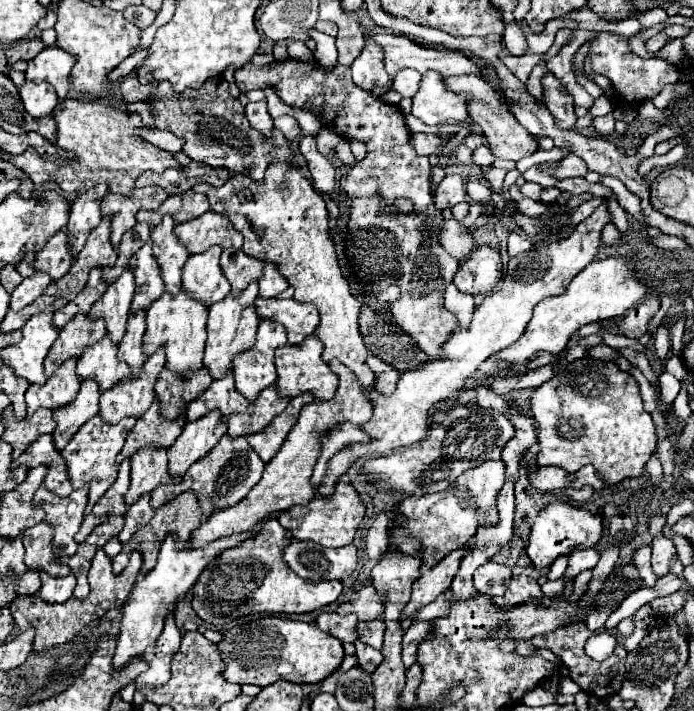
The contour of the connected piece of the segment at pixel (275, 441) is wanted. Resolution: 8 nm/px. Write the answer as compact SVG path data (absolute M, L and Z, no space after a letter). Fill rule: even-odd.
M311 394L295 396L291 400L291 404L281 414L277 414L269 426L265 426L261 432L247 436L251 448L261 456L263 462L269 462L275 456L279 444L283 444L283 440L289 434L289 430L293 428L293 424L297 424L297 416L301 412L301 406L307 404L309 400L313 400Z

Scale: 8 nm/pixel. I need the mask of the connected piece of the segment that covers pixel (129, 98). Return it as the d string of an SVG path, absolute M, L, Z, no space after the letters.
M129 74L121 80L119 92L125 102L137 102L137 100L147 100L149 98L149 88L141 86L135 74Z

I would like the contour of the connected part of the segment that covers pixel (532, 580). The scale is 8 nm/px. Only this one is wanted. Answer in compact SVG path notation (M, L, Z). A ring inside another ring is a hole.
M531 564L523 566L521 574L511 576L507 592L501 598L493 598L493 602L499 608L507 608L507 606L521 604L521 602L525 602L529 598L539 598L541 596L541 588L537 584L537 578L539 578L539 572L535 572Z

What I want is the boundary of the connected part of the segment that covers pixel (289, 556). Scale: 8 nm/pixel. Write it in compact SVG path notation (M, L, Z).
M293 540L283 550L283 560L289 564L289 568L305 578L305 580L345 580L357 566L357 548L353 544L341 546L341 548L325 548L311 540Z

